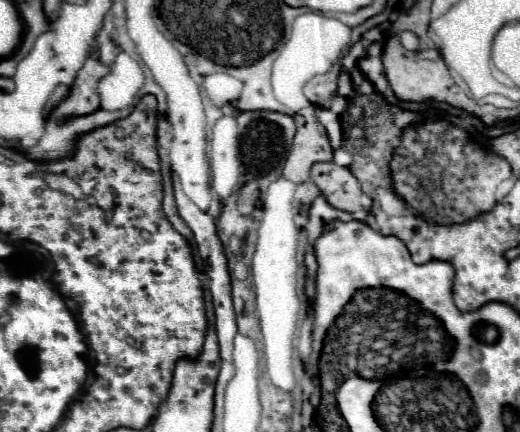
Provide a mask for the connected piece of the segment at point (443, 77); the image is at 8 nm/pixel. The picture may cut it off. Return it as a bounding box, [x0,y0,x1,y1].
[382,52,500,126]

